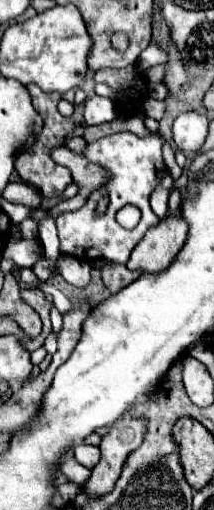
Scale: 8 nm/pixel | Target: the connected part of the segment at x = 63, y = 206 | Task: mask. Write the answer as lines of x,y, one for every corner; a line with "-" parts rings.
62,145
62,147
56,147
56,149
52,151
52,159
54,159
56,163
68,167
68,169
72,171
74,181
80,183
80,191
78,191
76,197
66,199
66,201
62,201
60,205
56,205
56,207
50,209
50,215
52,215
52,217
60,215
62,211
70,211
70,209
74,211
74,209
82,207
82,205
86,203
88,195
90,195
94,189
104,187
104,185
108,183
108,177
110,177
110,175
106,175
104,167
98,167
96,163
84,159
84,155
78,155
78,153
70,151
70,149
64,147
64,145

